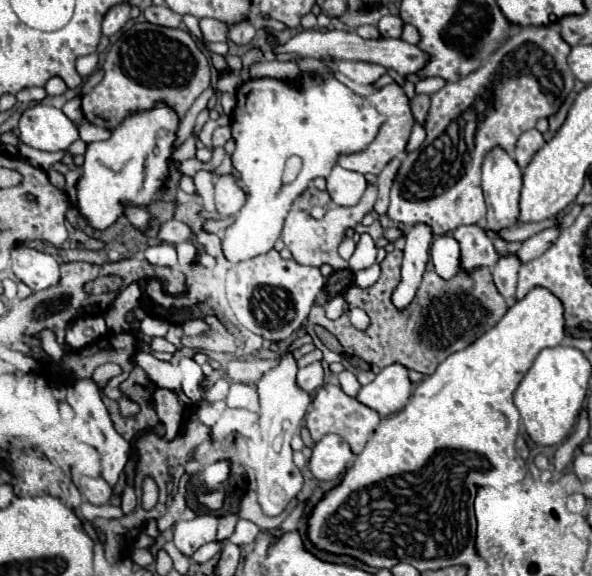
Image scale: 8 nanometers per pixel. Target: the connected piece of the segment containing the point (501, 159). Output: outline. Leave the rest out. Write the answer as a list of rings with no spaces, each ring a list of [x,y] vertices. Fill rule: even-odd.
[[[500,146],[492,148],[482,162],[482,190],[484,190],[484,198],[486,198],[486,206],[488,206],[486,228],[498,232],[500,228],[514,226],[518,222],[520,188],[522,188],[522,170],[520,170],[520,166],[512,160],[512,156],[504,148],[500,148]]]

